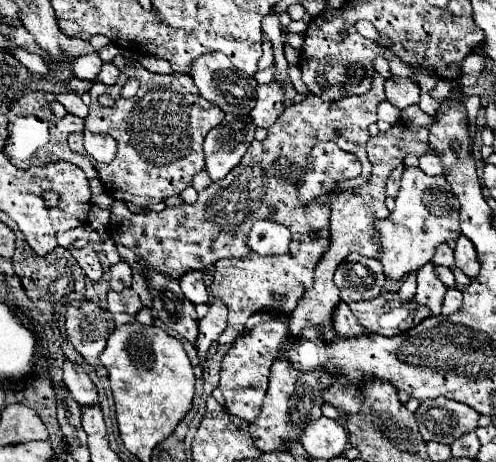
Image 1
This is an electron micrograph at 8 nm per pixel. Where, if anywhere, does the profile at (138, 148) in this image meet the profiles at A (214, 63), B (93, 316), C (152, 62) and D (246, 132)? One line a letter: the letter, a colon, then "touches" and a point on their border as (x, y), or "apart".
A: touches (205, 97)
B: apart
C: touches (150, 70)
D: touches (206, 135)

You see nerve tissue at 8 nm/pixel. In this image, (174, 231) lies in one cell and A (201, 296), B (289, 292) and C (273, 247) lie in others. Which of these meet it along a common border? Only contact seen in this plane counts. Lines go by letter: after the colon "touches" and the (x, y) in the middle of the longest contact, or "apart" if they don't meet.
A: touches (189, 270)
B: touches (234, 257)
C: touches (265, 219)

